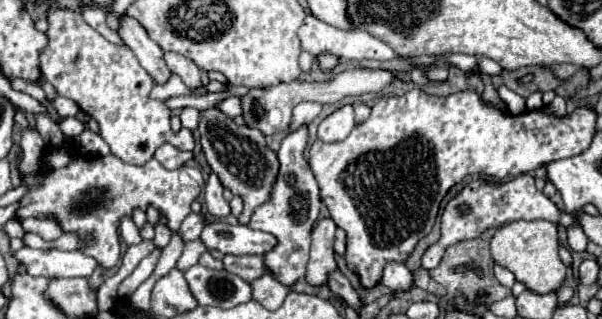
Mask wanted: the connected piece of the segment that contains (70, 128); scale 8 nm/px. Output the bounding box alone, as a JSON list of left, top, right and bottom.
[57,117,85,139]

